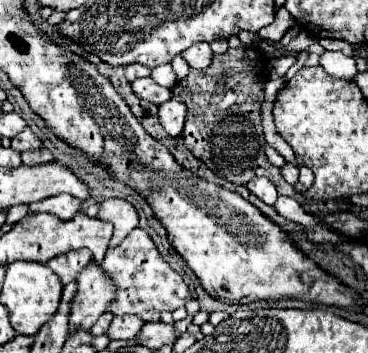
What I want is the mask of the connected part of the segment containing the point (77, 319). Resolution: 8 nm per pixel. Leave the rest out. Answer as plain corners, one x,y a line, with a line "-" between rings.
87,266
77,276
77,294
71,302
69,314
69,332
73,330
91,330
97,318
107,310
115,300
113,282
103,274
101,266

